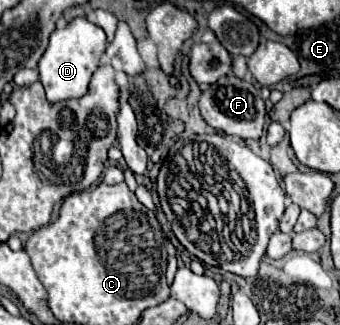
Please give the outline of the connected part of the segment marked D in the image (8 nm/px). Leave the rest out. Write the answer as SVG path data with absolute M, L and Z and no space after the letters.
M77 17L67 27L53 31L49 39L49 47L39 59L39 67L37 67L39 81L43 83L47 101L51 105L65 99L79 99L87 93L89 79L93 71L99 67L99 59L105 53L105 45L107 43L105 43L103 29L99 29L97 25L93 25L83 17Z

